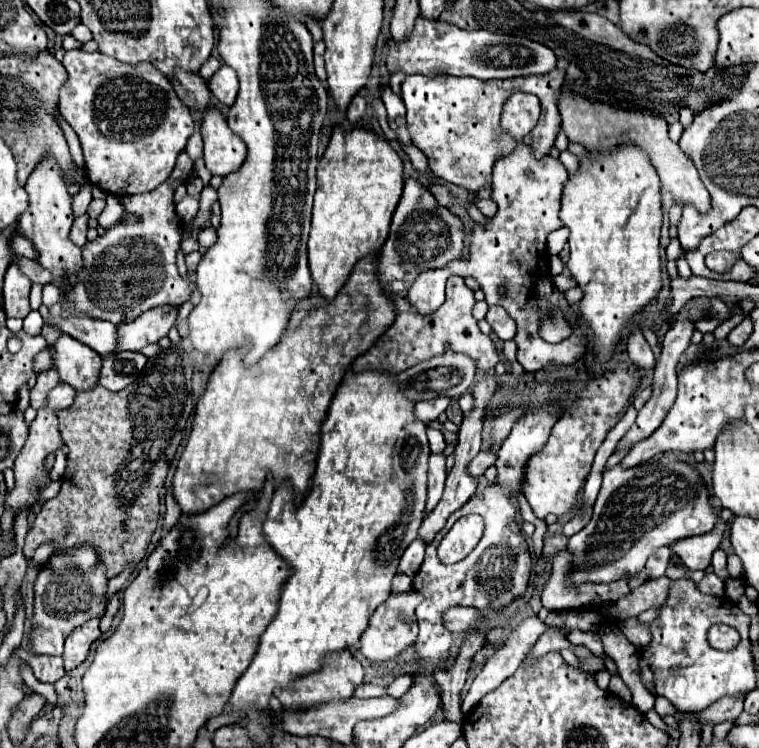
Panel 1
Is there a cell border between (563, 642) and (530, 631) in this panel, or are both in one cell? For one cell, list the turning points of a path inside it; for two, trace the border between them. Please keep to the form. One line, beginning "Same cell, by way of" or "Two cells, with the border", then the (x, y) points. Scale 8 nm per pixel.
Two cells, with the border (522, 665), (522, 662), (532, 651), (538, 638), (547, 630), (547, 627)

